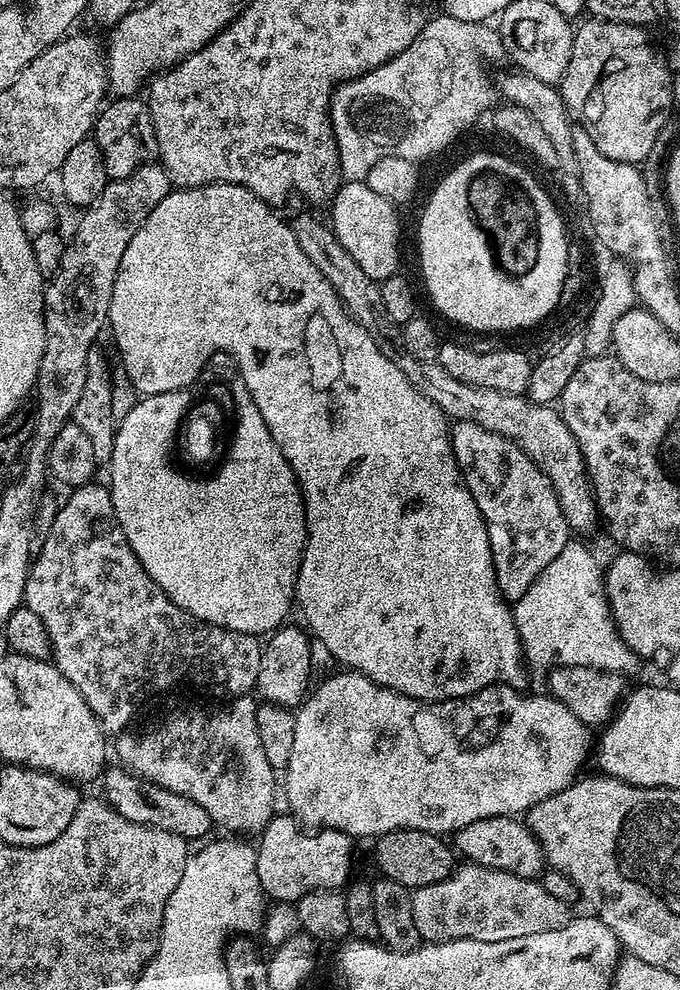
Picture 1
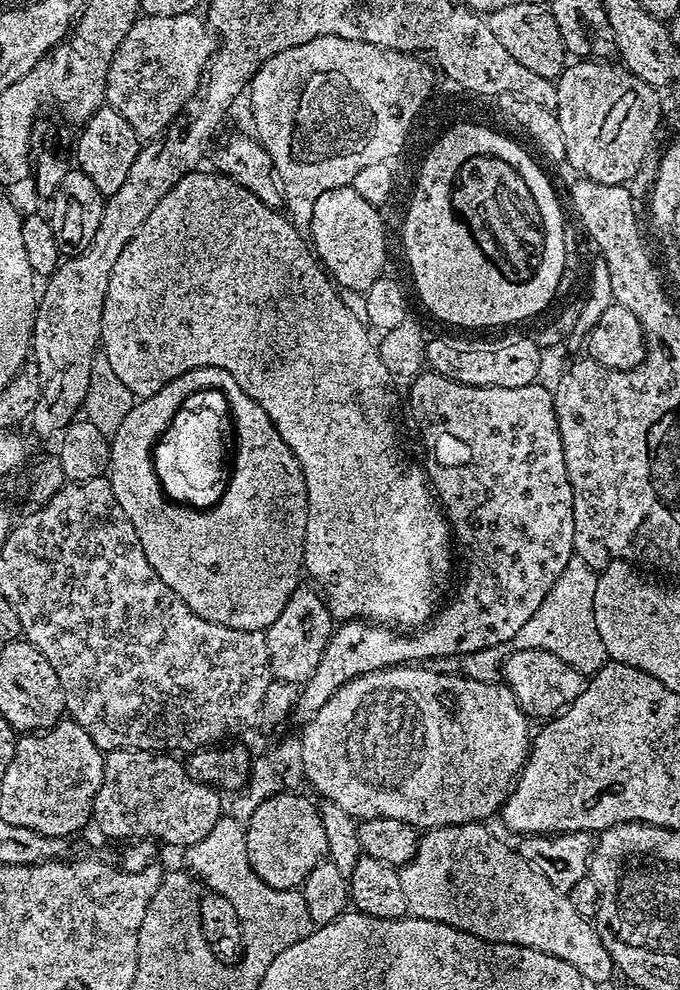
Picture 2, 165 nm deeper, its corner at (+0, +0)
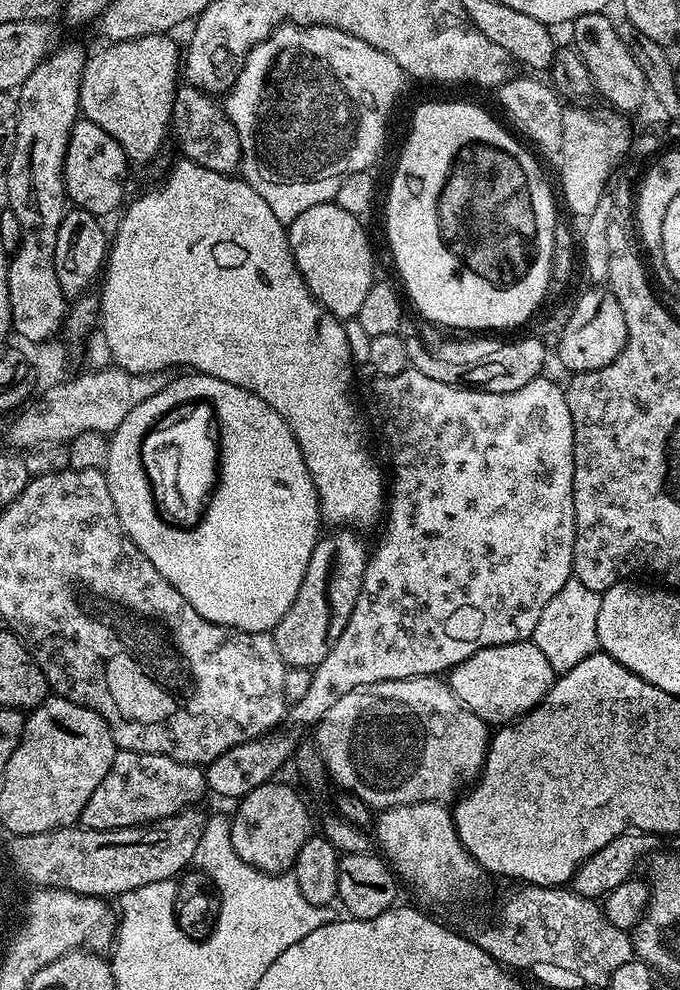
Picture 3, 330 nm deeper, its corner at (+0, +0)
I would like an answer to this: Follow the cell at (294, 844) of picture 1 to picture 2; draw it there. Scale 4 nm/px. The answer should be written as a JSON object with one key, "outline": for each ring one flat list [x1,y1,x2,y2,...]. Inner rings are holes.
{"outline":[[286,791,266,798,246,820,244,829,246,851,254,873,268,886,282,891,299,889,306,874,328,855,319,807,302,795]]}

